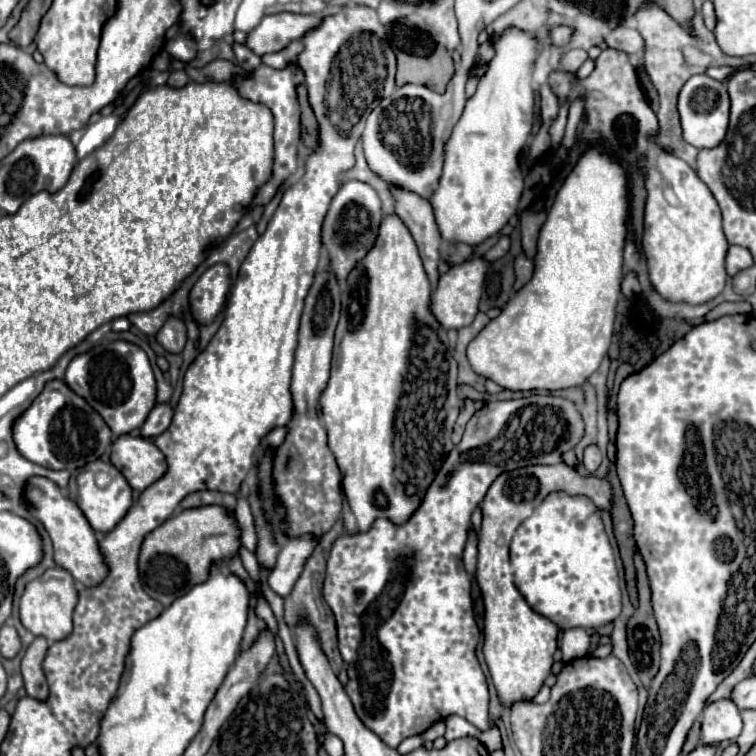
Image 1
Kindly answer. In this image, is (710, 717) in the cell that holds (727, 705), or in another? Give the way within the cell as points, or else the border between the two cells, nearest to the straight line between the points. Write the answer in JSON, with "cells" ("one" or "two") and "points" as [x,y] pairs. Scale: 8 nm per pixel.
{"cells":"one","points":[[719,714]]}

